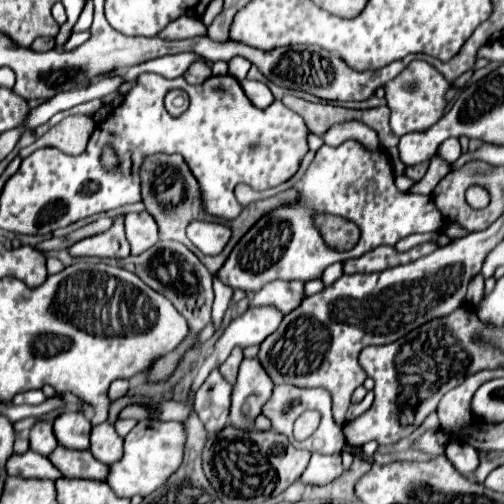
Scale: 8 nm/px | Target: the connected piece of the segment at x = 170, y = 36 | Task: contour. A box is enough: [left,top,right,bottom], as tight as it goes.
[158,16,206,40]

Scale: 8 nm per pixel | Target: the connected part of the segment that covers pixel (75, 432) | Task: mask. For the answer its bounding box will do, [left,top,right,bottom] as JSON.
[54,410,92,450]

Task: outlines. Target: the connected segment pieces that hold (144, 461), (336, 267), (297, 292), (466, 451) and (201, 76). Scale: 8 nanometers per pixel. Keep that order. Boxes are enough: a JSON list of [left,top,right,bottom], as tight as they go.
[[108,424,186,498],[322,262,342,286],[250,280,304,314],[446,442,478,476],[184,62,212,84]]

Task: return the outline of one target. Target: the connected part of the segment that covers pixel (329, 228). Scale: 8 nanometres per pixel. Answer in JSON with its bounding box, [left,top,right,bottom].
[314,216,358,250]

